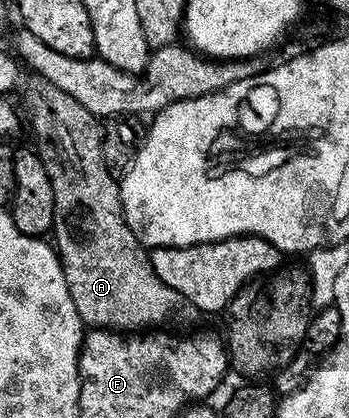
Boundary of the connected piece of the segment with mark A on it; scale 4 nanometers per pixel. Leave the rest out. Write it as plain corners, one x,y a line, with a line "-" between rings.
34,79
30,85
26,113
30,116
31,129
42,144
41,158
52,183
55,215
52,241
62,263
72,303
83,326
111,331
146,329
149,325
162,325
169,317
176,316
184,309
183,299
176,291
172,291
172,287
168,287
168,283
158,278
146,246
138,242
136,235
132,235
122,214
119,182
108,171
108,167
104,167
102,121
92,115
88,107
76,103
72,95
64,95
60,87
52,87
52,83
41,79

